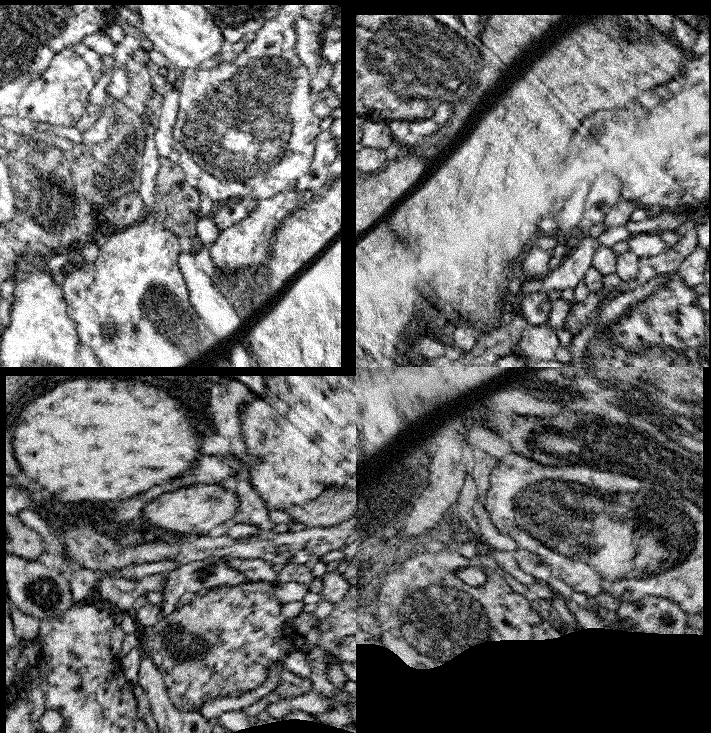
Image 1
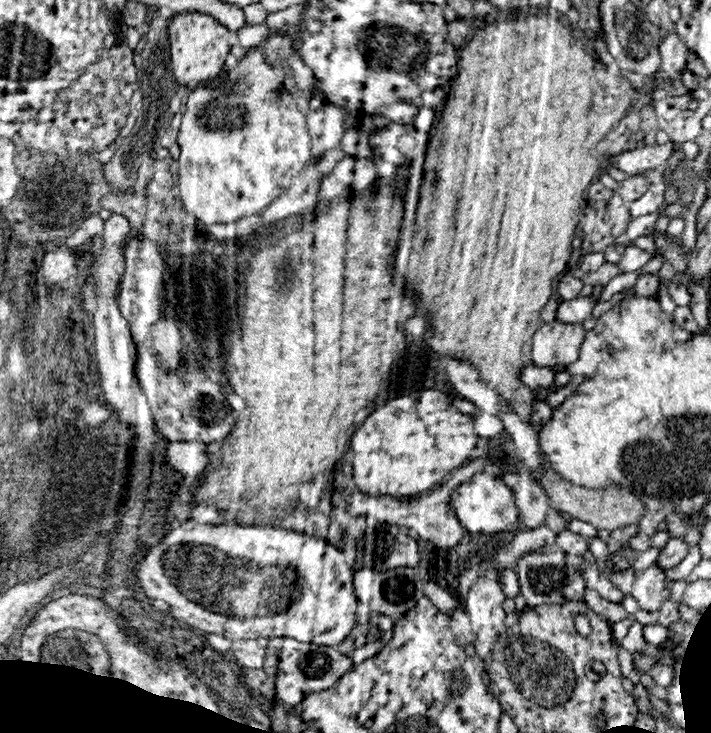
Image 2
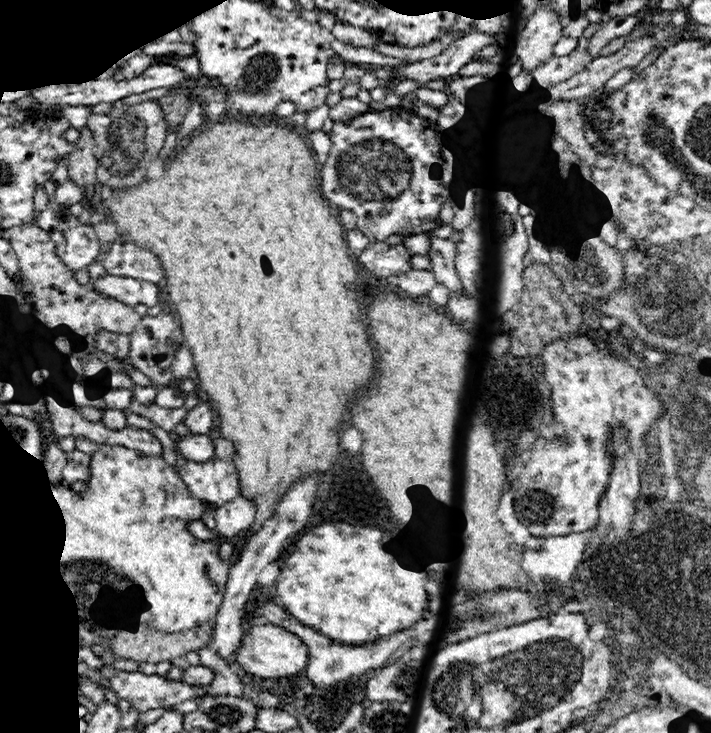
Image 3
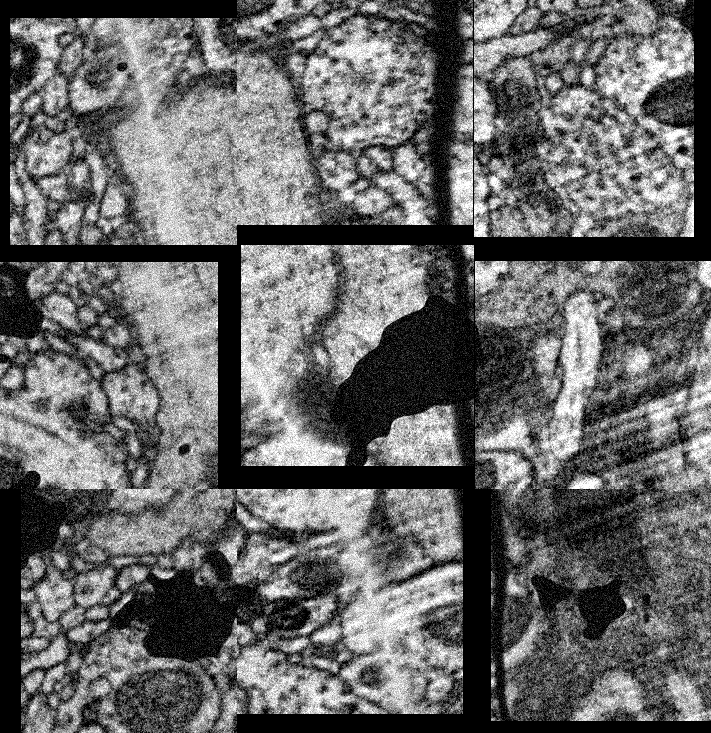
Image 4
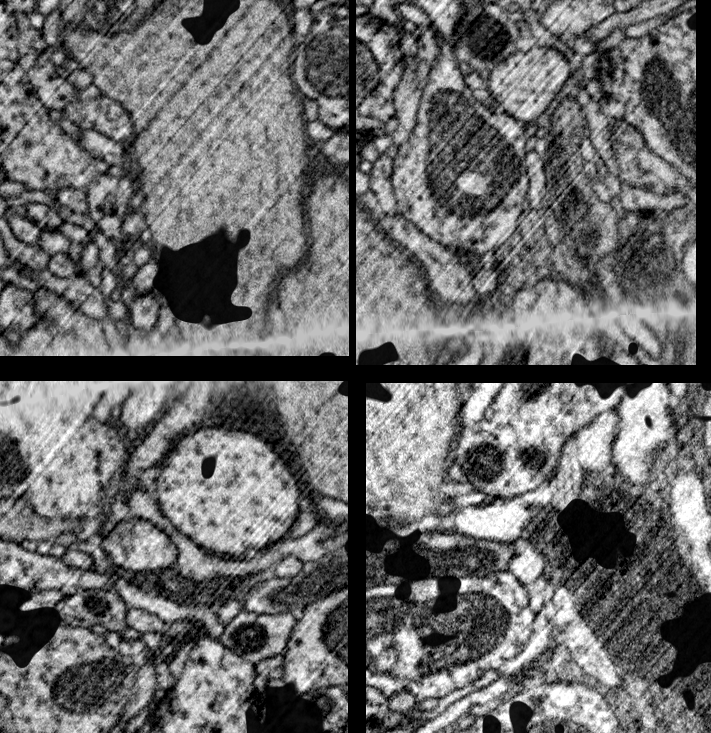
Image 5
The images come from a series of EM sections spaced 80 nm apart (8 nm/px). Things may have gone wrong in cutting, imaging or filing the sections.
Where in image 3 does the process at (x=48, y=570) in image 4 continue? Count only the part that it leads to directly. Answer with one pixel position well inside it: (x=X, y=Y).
(x=101, y=726)

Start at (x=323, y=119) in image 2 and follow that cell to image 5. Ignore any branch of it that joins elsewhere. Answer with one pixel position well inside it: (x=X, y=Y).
(x=379, y=177)

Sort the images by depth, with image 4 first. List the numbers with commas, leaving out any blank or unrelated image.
4, 2, 3, 5, 1

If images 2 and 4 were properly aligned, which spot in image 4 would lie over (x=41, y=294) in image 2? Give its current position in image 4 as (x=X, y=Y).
(x=649, y=388)

